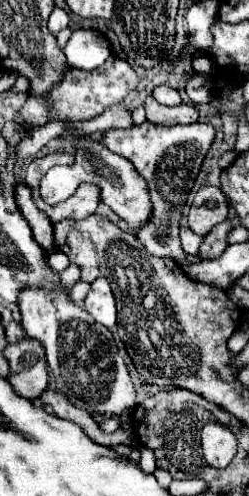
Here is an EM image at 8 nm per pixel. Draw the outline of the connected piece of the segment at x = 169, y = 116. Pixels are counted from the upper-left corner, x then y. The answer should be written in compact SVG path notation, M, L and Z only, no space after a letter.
M148 97L144 105L146 105L146 119L158 125L186 125L186 123L196 123L200 117L196 105L182 103L178 107L168 107L154 101L154 97Z

